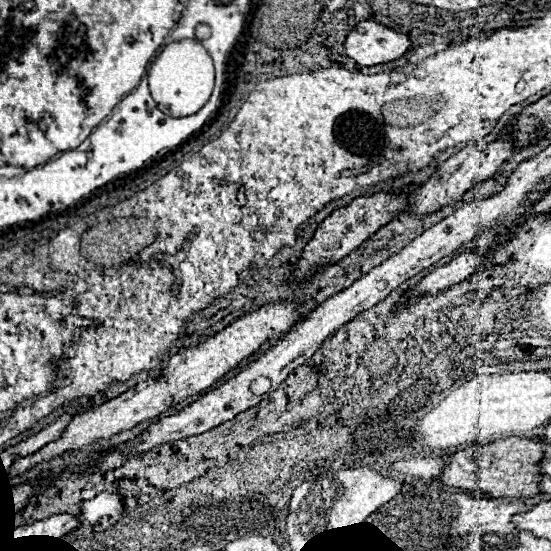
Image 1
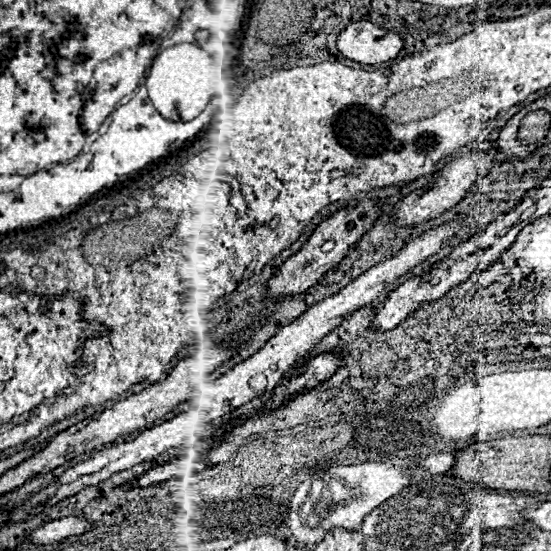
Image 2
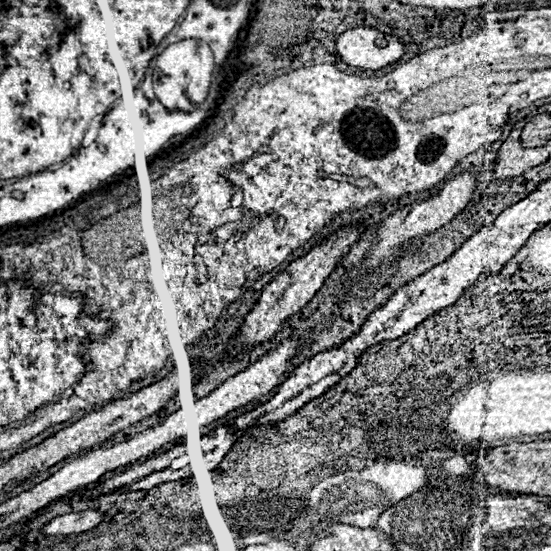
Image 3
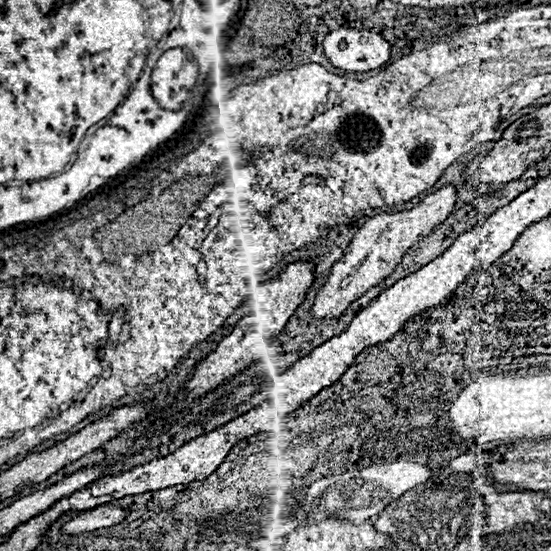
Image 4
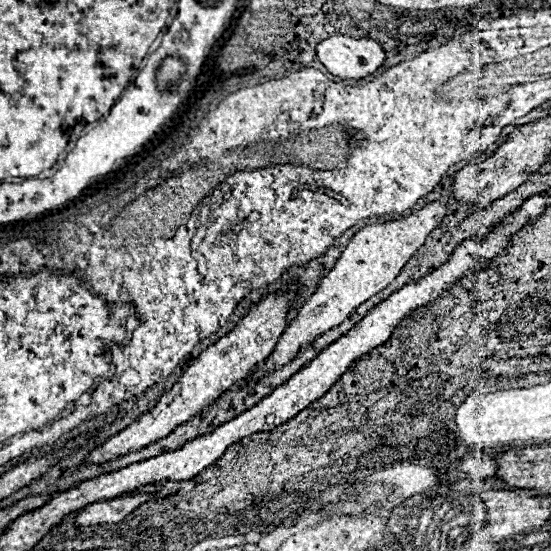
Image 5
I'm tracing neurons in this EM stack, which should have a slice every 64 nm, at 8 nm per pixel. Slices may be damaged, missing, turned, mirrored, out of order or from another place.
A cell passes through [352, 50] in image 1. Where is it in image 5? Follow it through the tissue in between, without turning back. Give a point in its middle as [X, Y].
[355, 58]

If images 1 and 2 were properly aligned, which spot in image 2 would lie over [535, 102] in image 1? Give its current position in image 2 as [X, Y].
[535, 98]

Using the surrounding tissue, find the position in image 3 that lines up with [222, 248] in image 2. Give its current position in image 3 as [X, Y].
[227, 251]

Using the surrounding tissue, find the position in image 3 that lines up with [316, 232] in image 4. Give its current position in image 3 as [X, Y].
[324, 233]

